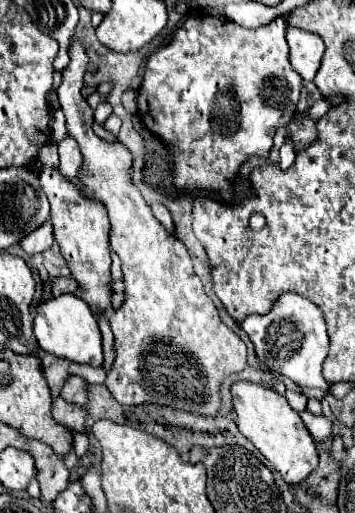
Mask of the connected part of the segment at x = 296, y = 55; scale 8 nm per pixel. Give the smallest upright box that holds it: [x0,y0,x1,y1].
[287,27,325,81]

